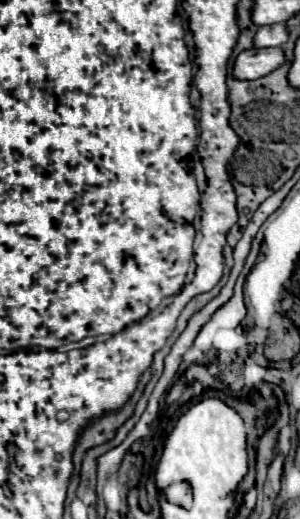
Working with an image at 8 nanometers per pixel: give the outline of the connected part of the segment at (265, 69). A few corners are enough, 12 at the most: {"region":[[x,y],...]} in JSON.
{"region":[[250,48],[234,76],[256,80],[284,64],[282,48]]}

